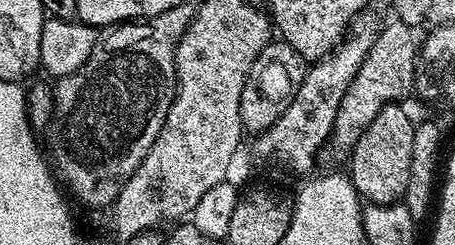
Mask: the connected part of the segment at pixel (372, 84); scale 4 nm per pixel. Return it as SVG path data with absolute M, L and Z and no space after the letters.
M399 20L391 21L385 21L381 25L380 34L374 40L374 44L370 48L366 60L362 60L362 68L358 68L358 72L354 76L350 88L342 96L342 104L338 108L338 116L334 120L330 146L333 146L338 153L344 154L343 156L351 155L354 144L358 144L362 132L366 132L370 120L374 120L374 116L378 116L378 112L382 112L384 106L403 103L405 101L403 98L408 93L411 95L416 85L418 73L418 38L416 40L415 36L412 35L415 34L413 27Z

